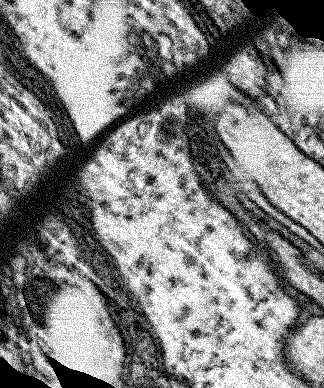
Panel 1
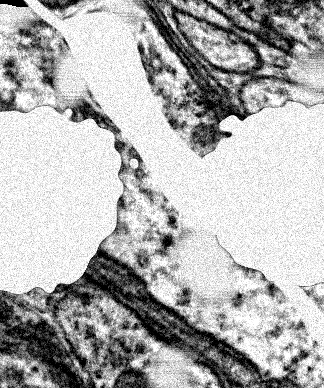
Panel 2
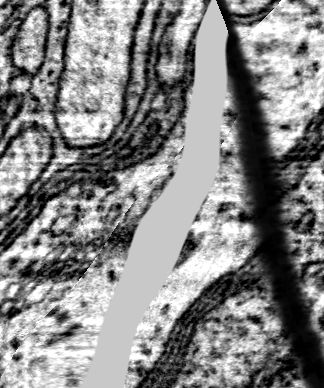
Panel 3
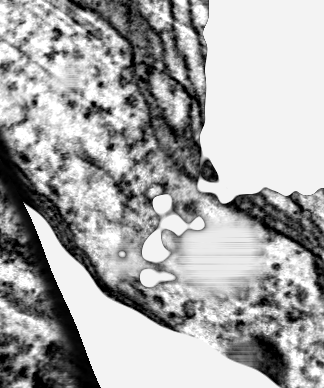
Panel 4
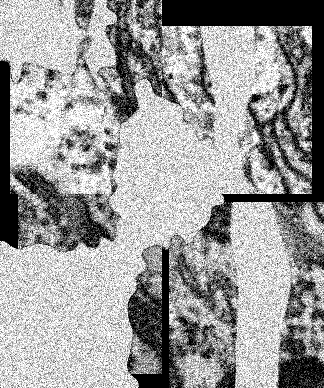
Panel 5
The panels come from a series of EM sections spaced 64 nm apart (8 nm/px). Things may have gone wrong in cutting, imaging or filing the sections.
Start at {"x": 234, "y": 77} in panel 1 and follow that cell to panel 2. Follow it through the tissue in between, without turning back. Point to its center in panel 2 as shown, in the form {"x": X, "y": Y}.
{"x": 223, "y": 51}

